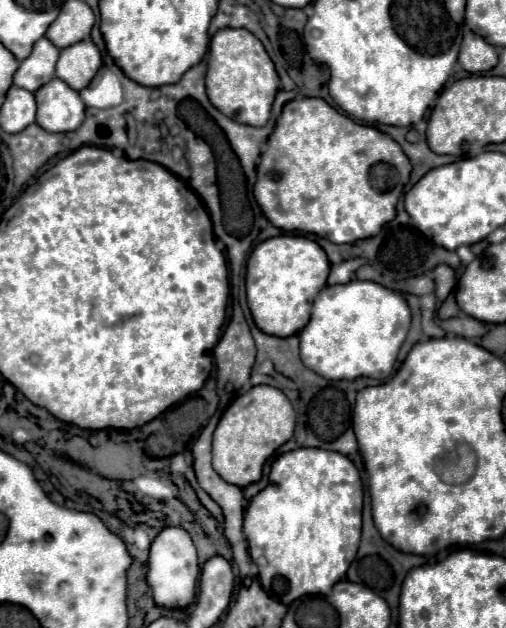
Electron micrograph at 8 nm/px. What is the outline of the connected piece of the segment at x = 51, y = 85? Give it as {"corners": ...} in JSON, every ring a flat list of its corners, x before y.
{"corners":[[52,79,42,85,36,93,36,123,48,133,68,133,80,127,84,121,86,105,78,91,70,89,64,81]]}

